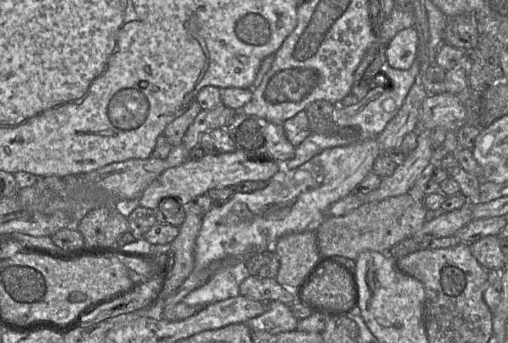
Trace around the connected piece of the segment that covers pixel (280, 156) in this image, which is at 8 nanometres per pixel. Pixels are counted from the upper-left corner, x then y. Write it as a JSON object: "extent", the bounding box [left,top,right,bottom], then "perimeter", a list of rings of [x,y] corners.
{"extent":[225,112,295,163],"perimeter":[[[237,112],[225,128],[237,151],[253,159],[285,163],[295,155],[282,124]]]}

